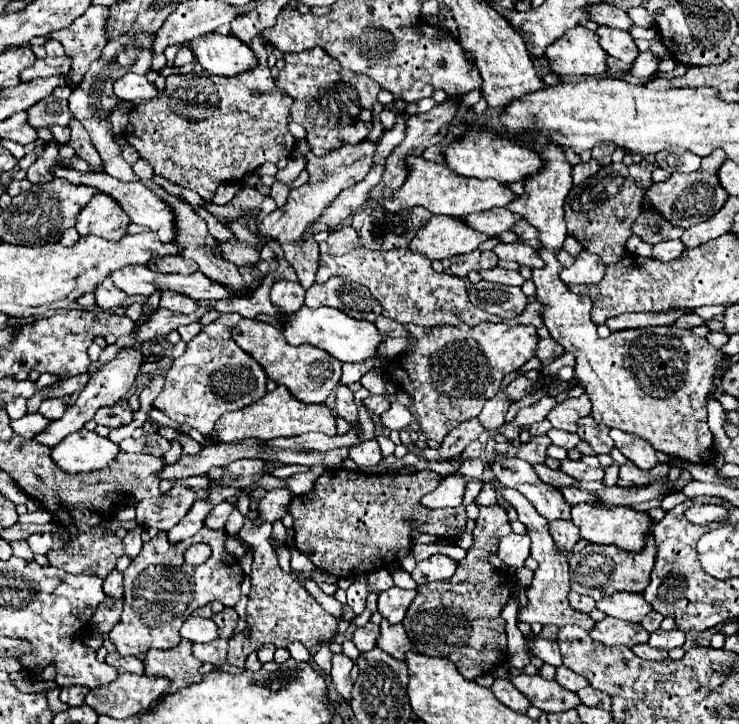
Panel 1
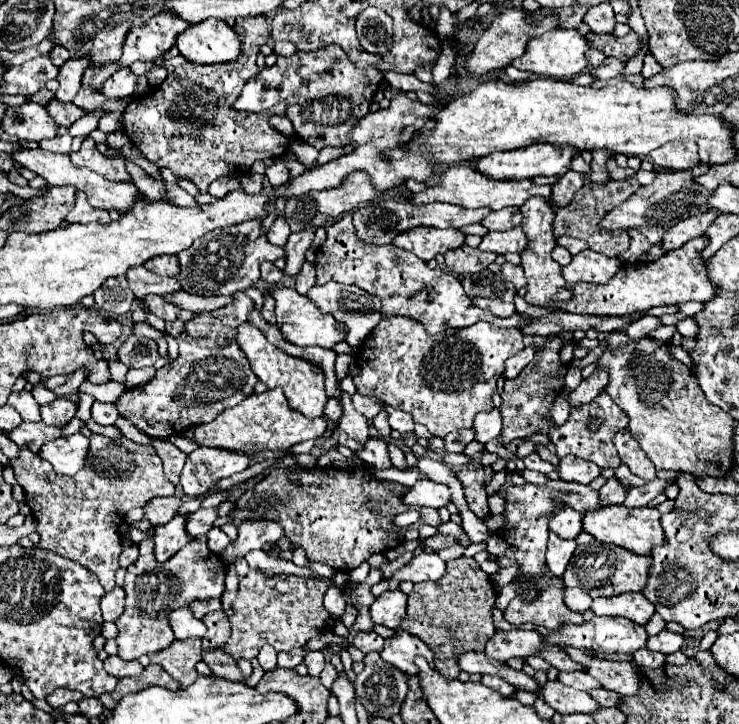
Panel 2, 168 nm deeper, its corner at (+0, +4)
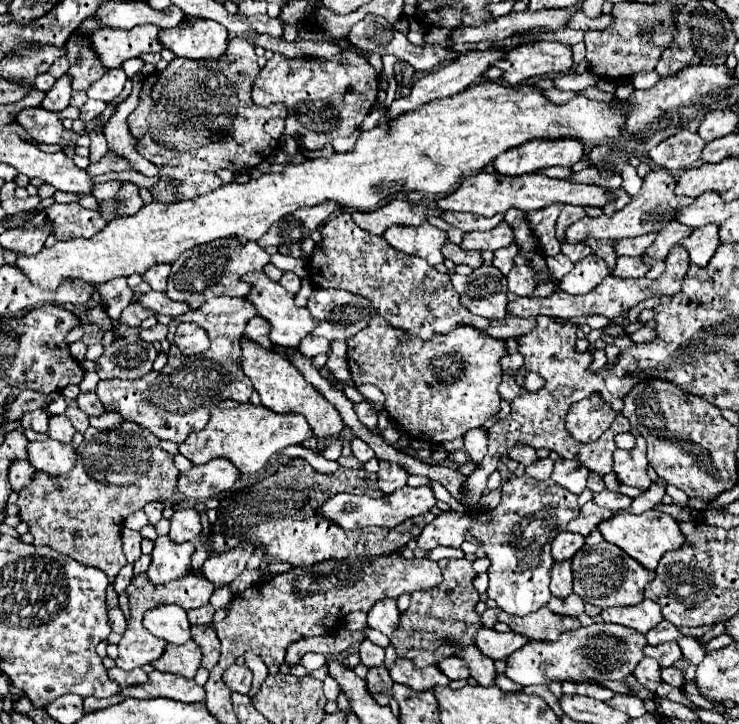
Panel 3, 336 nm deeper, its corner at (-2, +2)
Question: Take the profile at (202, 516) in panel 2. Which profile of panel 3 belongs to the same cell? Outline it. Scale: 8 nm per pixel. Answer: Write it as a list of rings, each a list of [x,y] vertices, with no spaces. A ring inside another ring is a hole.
[[[182,509],[176,511],[170,519],[170,541],[174,543],[184,543],[184,541],[198,541],[202,533],[202,525],[200,525],[200,515],[196,509]]]

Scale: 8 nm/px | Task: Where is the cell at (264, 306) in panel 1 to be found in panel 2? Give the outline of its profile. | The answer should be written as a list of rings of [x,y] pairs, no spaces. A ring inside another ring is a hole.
[[[178,291],[178,293],[170,293],[170,295],[164,295],[166,301],[182,307],[182,309],[188,309],[188,311],[194,311],[194,313],[200,313],[200,311],[216,311],[220,307],[226,307],[228,303],[232,303],[232,295],[224,297],[224,295],[210,295],[210,297],[200,297],[200,295],[192,295],[192,293],[186,293],[186,291]]]

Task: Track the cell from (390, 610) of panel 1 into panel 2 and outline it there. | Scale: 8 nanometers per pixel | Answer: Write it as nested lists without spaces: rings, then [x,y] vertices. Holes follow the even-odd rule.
[[[400,589],[396,591],[384,591],[370,607],[370,615],[374,623],[386,625],[390,629],[398,629],[404,615],[406,615],[406,599],[408,595]]]

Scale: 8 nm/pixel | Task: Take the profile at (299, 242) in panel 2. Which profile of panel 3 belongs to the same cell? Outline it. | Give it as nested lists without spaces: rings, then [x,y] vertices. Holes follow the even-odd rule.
[[[284,273],[280,279],[280,285],[286,287],[292,295],[296,295],[300,291],[300,277],[296,277],[294,273]]]

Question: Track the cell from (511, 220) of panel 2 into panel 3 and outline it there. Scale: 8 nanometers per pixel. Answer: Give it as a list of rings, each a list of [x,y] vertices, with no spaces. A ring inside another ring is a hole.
[[[442,211],[442,219],[452,225],[452,227],[458,227],[462,229],[464,233],[468,231],[488,231],[488,229],[494,229],[502,219],[504,215],[494,215],[494,217],[480,217],[480,215],[472,215],[472,213],[454,213],[454,211]]]

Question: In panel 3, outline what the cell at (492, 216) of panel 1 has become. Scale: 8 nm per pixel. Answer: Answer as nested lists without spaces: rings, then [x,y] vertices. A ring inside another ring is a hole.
[[[392,199],[376,211],[354,211],[352,219],[360,229],[372,235],[382,235],[392,225],[420,225],[428,219],[428,215],[440,215],[440,209],[430,211],[428,207],[410,201]]]

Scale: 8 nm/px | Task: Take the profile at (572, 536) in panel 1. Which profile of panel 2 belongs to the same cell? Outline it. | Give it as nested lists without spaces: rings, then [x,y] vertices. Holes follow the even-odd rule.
[[[550,531],[550,539],[548,539],[548,551],[546,551],[546,567],[550,569],[552,575],[562,577],[572,553],[576,549],[576,541],[574,539],[560,539],[556,533]]]

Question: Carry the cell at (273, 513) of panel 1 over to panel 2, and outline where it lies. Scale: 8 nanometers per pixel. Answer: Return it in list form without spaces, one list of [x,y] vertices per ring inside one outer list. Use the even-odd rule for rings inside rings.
[[[246,519],[238,527],[238,539],[222,553],[222,559],[232,563],[238,557],[244,557],[252,549],[262,549],[266,543],[280,541],[284,531],[276,521],[252,521]]]

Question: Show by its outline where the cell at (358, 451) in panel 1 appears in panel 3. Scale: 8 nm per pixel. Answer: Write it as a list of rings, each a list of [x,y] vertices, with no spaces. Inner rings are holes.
[[[380,461],[380,469],[378,469],[378,489],[384,495],[390,495],[392,491],[404,487],[408,481],[408,473],[396,465],[396,463],[388,463],[388,461]]]

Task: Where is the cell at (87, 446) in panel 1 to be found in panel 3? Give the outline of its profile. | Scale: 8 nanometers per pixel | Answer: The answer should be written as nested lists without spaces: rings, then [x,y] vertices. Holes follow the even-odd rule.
[[[30,441],[26,447],[28,461],[34,465],[36,471],[44,471],[48,475],[62,475],[68,473],[76,463],[76,453],[70,445],[58,441]]]

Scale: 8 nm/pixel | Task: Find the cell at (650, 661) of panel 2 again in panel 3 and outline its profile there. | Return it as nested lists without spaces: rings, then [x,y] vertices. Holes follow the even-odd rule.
[[[644,657],[644,659],[638,663],[638,667],[634,669],[634,677],[636,677],[636,681],[638,681],[642,687],[646,687],[648,691],[656,694],[658,685],[662,683],[658,661],[654,661],[654,659],[650,659],[650,657]]]

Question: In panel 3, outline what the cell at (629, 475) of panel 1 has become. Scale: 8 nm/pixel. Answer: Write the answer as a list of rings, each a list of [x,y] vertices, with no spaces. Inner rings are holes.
[[[588,501],[588,503],[580,509],[580,515],[566,525],[566,531],[570,531],[570,533],[580,533],[582,537],[588,537],[590,531],[592,531],[598,523],[602,523],[604,519],[608,519],[608,517],[610,517],[610,511],[608,511],[608,509],[602,509],[602,507],[598,507],[596,503]]]

